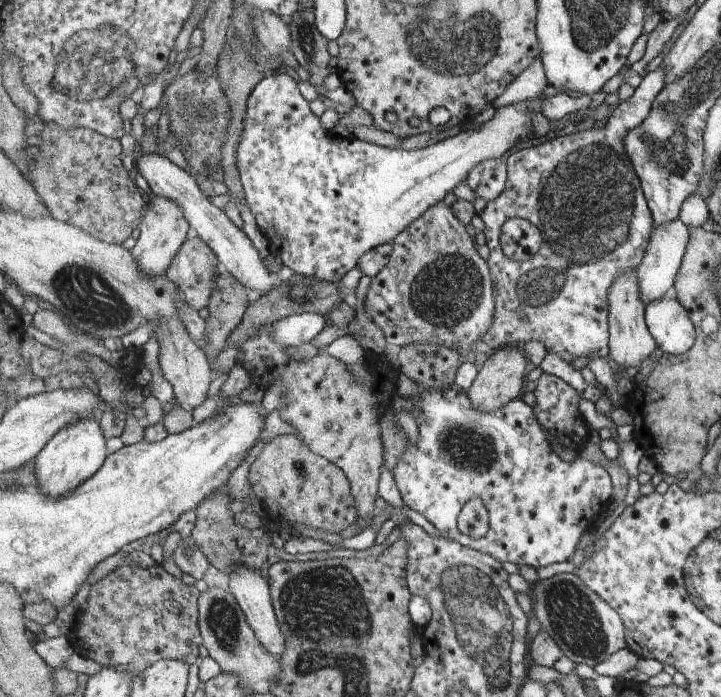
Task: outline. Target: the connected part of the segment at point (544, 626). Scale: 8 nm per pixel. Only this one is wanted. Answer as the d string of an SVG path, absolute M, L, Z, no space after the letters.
M575 571L539 580L532 588L531 599L541 630L545 630L574 663L584 663L592 668L611 654L630 646L620 614L597 592L588 588Z

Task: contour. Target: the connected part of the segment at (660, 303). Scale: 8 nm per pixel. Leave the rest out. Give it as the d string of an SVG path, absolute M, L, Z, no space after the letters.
M673 293L647 305L646 322L664 353L681 356L695 346L696 327Z

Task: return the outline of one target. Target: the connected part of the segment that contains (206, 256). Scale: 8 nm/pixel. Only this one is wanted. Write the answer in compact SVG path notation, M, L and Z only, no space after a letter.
M192 232L166 274L179 286L186 302L199 311L209 307L220 271L217 254L198 233Z

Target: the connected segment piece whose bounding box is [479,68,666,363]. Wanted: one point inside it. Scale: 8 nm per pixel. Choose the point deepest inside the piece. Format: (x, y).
(582, 191)

